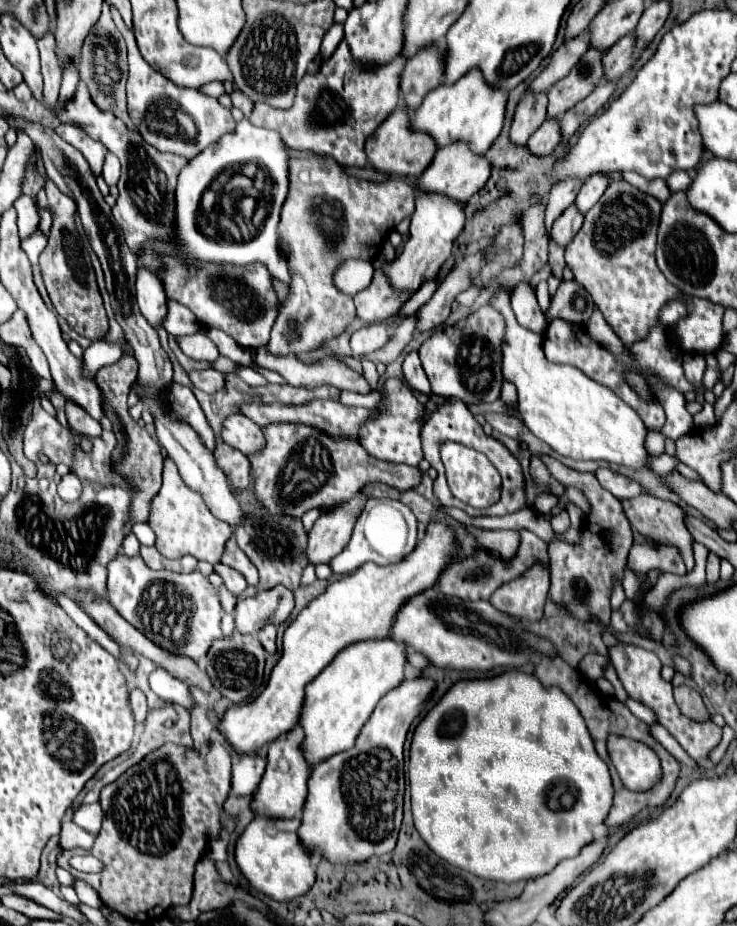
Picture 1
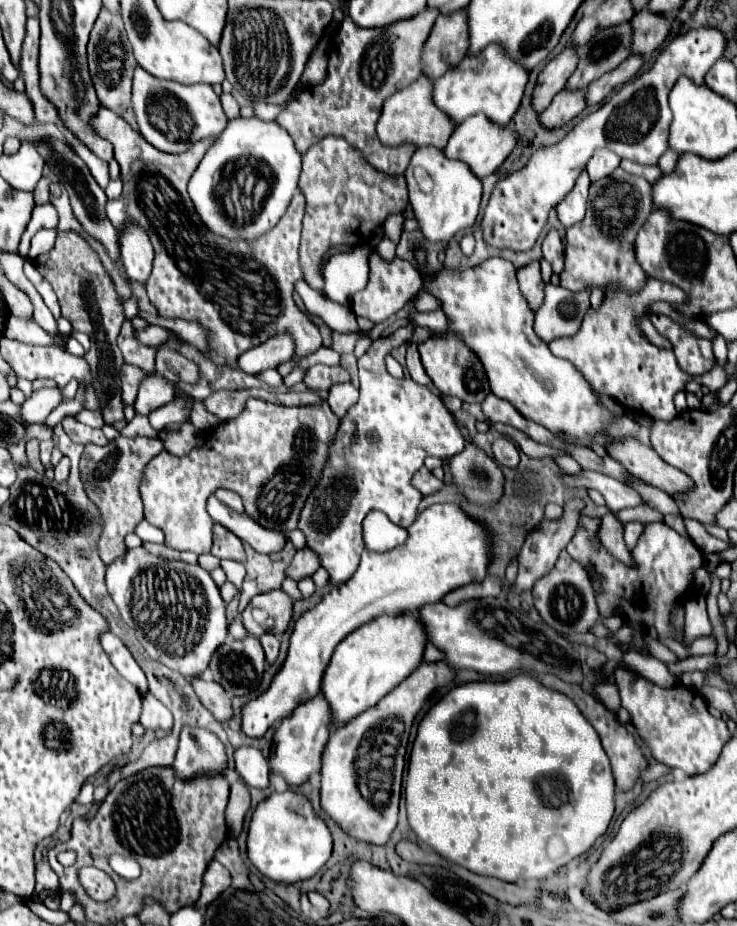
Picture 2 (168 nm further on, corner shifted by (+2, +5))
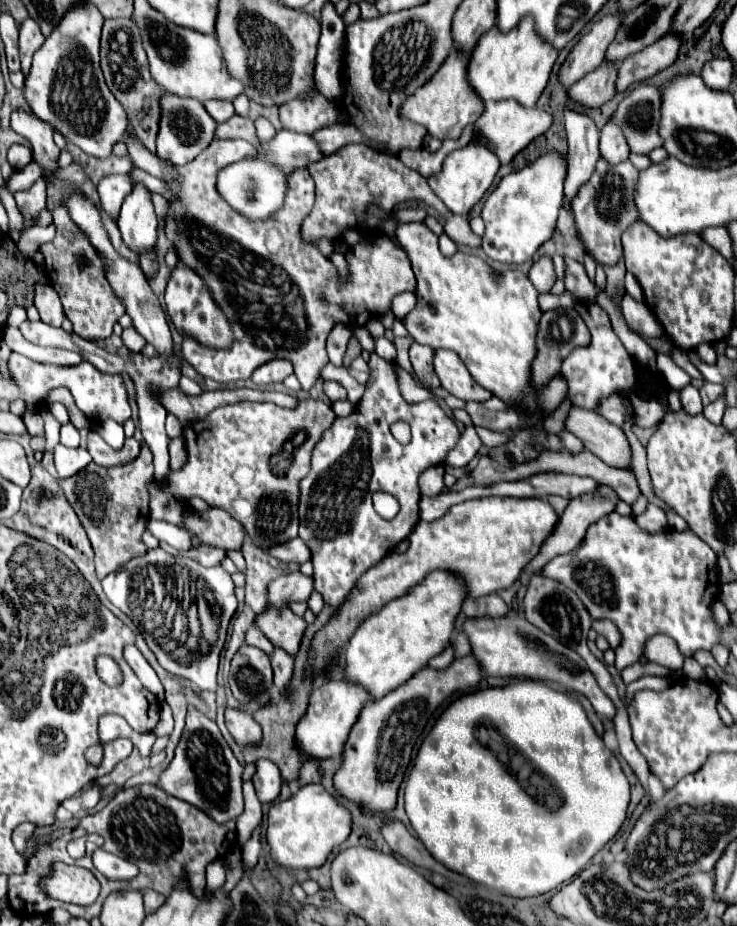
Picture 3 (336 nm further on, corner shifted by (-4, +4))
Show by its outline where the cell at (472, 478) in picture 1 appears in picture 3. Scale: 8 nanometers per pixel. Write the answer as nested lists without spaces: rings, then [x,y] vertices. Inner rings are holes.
[[[371,355],[369,361],[371,379],[369,387],[363,395],[363,399],[355,405],[353,415],[349,417],[337,417],[329,429],[321,435],[321,441],[315,445],[311,455],[311,471],[305,479],[301,479],[301,495],[299,495],[299,537],[307,543],[307,547],[313,553],[313,579],[315,579],[315,591],[323,595],[323,601],[331,605],[333,609],[339,609],[345,603],[345,597],[349,597],[353,585],[357,579],[377,565],[385,555],[389,555],[397,543],[409,537],[413,527],[419,521],[419,475],[431,467],[439,465],[447,453],[455,447],[459,439],[459,429],[455,427],[455,421],[445,415],[445,411],[433,403],[417,403],[409,405],[399,395],[397,387],[397,375],[395,375],[394,364]],[[395,421],[407,421],[411,427],[411,441],[409,445],[401,445],[391,435],[391,425]],[[375,491],[387,491],[399,501],[400,511],[395,519],[385,521],[381,519],[371,503],[371,495]]]

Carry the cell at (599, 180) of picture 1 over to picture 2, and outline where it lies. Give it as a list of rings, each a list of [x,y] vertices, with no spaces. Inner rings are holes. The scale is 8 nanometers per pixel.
[[[597,150],[591,160],[587,162],[587,174],[589,174],[589,180],[595,182],[595,180],[601,180],[603,176],[609,176],[611,172],[615,172],[615,168],[619,166],[619,158],[609,152],[609,150]]]

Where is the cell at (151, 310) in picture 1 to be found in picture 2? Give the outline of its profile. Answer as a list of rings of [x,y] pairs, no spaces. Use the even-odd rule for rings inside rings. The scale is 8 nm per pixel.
[[[129,222],[121,234],[121,262],[133,282],[147,282],[153,264],[153,246],[137,224]]]

